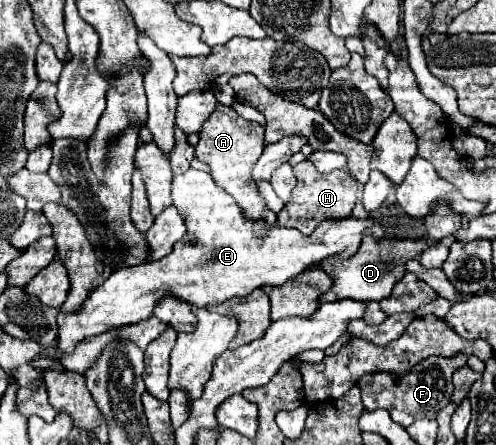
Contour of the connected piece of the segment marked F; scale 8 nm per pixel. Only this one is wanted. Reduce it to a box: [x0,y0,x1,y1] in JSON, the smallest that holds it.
[358,352,466,428]

